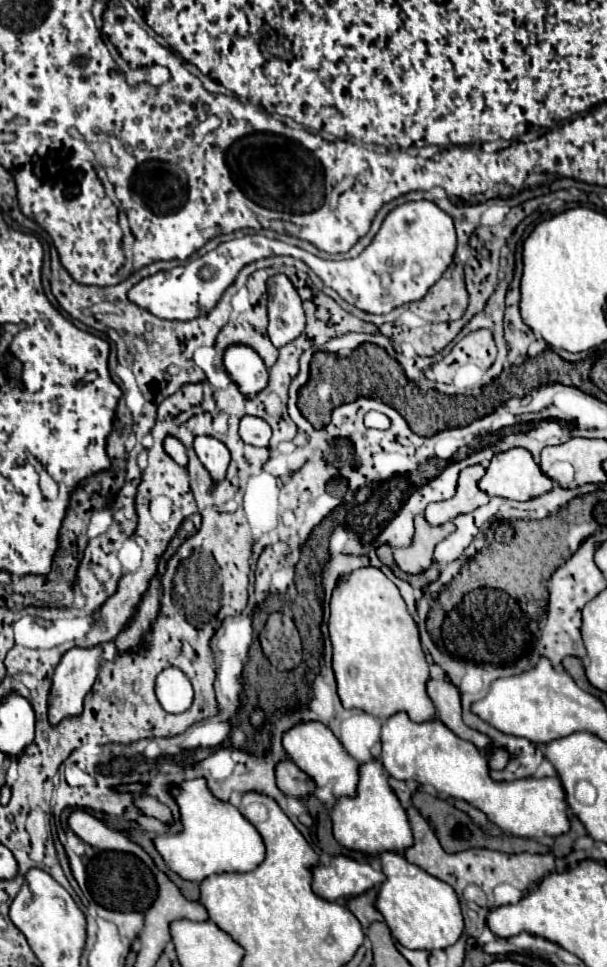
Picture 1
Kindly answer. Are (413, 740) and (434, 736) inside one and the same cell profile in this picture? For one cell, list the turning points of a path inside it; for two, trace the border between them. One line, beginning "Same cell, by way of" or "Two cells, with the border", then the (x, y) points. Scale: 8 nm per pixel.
Same cell, by way of (426, 743)

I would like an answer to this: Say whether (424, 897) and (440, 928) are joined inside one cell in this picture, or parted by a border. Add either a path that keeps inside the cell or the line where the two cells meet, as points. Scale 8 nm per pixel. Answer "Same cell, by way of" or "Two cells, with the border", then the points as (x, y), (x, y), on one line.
Same cell, by way of (429, 915)

